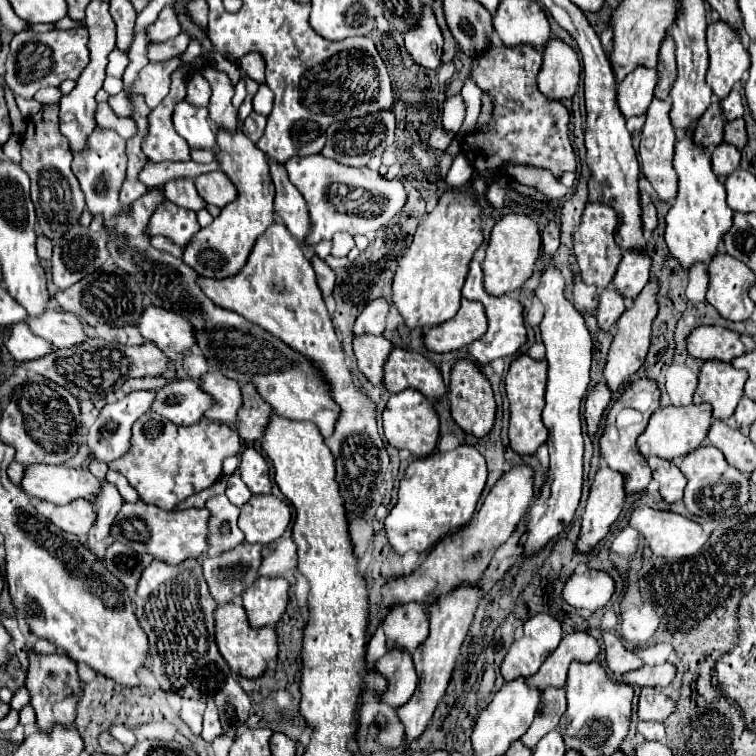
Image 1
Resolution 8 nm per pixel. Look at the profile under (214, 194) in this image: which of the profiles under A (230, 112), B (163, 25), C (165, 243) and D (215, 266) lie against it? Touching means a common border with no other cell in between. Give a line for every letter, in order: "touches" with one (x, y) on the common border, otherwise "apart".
A: apart
B: apart
C: apart
D: touches (231, 183)

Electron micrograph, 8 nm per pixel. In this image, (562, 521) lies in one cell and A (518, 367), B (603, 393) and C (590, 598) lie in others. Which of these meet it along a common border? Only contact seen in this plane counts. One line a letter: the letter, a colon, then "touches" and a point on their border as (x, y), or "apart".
A: touches (545, 402)
B: touches (584, 397)
C: apart

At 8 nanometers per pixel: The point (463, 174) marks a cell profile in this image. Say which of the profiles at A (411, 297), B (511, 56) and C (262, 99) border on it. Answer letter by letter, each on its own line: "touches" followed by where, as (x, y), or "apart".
A: touches (458, 190)
B: touches (468, 161)
C: apart

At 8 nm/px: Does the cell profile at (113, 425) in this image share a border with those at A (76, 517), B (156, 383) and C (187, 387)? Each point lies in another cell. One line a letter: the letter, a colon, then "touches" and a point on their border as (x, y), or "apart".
A: apart
B: touches (138, 390)
C: touches (152, 401)

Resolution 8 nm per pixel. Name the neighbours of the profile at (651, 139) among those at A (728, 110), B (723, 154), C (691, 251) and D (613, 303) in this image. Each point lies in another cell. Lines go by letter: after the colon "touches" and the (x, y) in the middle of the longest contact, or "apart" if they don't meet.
A: apart
B: apart
C: touches (675, 171)
D: apart

